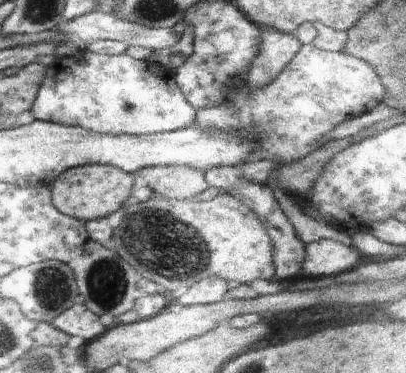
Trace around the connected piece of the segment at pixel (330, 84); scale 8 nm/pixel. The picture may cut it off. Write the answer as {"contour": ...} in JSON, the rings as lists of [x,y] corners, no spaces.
{"contour":[[[303,45],[301,53],[293,57],[285,67],[285,73],[281,73],[271,85],[265,85],[255,93],[241,89],[241,93],[225,105],[205,109],[205,113],[199,111],[197,127],[211,137],[217,133],[239,133],[237,137],[257,141],[251,155],[261,161],[271,159],[273,163],[293,163],[295,159],[303,159],[305,153],[323,147],[327,141],[325,135],[339,123],[375,109],[383,97],[385,91],[379,77],[365,61]]]}

